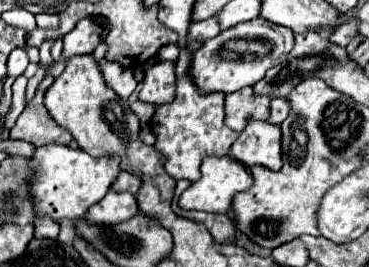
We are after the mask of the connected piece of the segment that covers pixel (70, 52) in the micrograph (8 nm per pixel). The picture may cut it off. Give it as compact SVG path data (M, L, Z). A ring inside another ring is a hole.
M92 18L80 20L74 30L70 34L66 34L64 40L64 48L62 48L62 56L64 60L72 58L72 56L84 56L90 54L106 36L106 28L102 28L102 24L98 24Z

